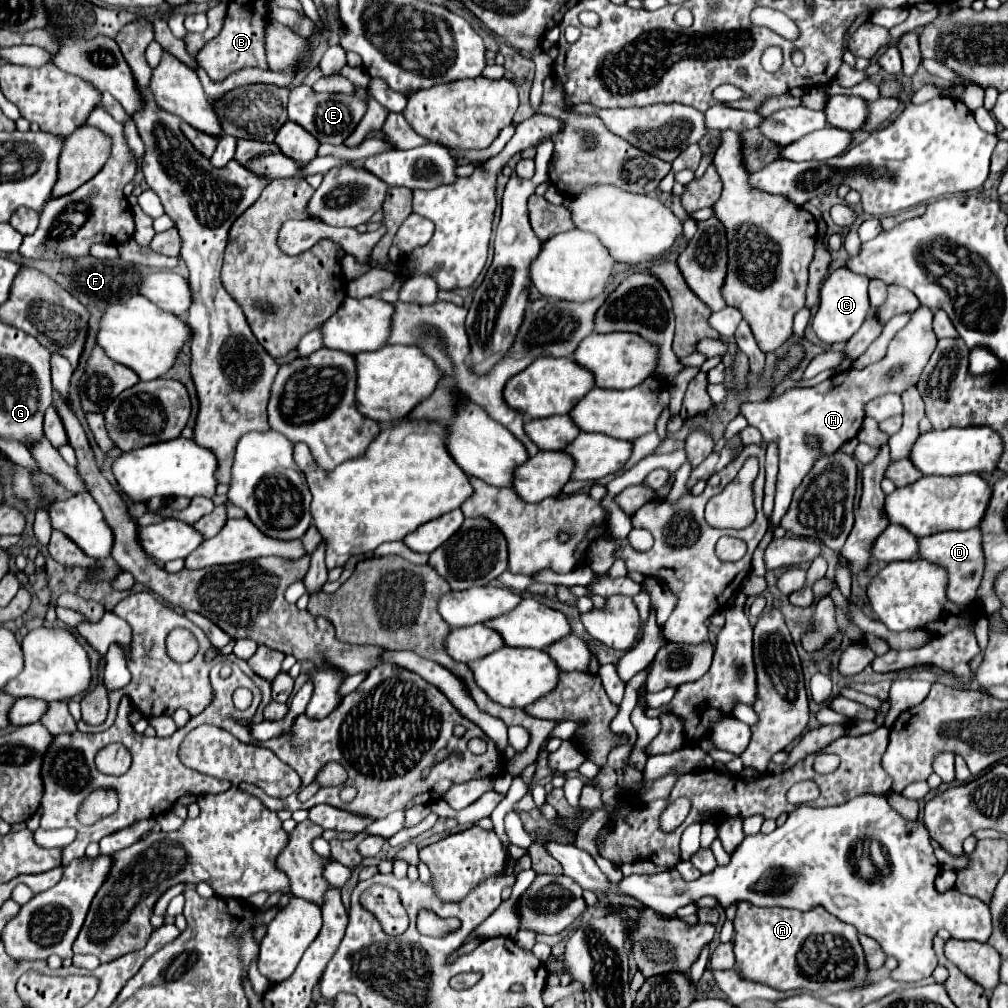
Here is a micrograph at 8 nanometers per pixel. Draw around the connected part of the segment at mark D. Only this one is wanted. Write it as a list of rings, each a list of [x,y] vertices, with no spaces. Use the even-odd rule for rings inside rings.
[[[951,530],[933,534],[929,538],[919,538],[919,558],[943,566],[947,570],[947,598],[959,606],[973,606],[975,592],[981,582],[985,558],[981,554],[981,532],[973,530]]]

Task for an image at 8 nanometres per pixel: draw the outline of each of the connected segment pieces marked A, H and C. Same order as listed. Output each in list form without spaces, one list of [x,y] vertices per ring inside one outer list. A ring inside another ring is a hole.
[[[739,902],[733,924],[737,970],[747,980],[763,982],[777,990],[813,990],[831,994],[851,990],[855,988],[855,980],[863,982],[867,976],[857,930],[829,914],[825,908],[799,912]]]
[[[919,306],[913,312],[907,326],[901,328],[895,334],[895,338],[889,342],[887,354],[879,362],[869,364],[863,370],[851,368],[851,370],[839,372],[833,378],[827,378],[825,382],[813,388],[789,390],[775,400],[755,402],[755,404],[747,402],[741,406],[741,414],[745,414],[745,418],[749,418],[749,424],[761,432],[763,440],[777,442],[777,448],[779,448],[775,508],[769,516],[769,524],[773,528],[779,528],[781,518],[789,510],[795,488],[809,474],[815,462],[825,454],[837,452],[841,444],[857,436],[857,432],[861,430],[863,418],[865,418],[865,404],[887,392],[901,394],[905,388],[917,384],[919,374],[925,368],[925,362],[929,360],[929,356],[933,354],[937,346],[937,336],[933,334],[931,320],[933,320],[933,310]],[[811,438],[819,442],[819,448],[809,446]]]
[[[845,266],[833,270],[825,278],[825,282],[821,286],[821,294],[819,294],[819,308],[817,308],[817,314],[811,320],[811,326],[813,326],[813,330],[815,330],[815,334],[819,336],[821,342],[825,342],[825,344],[847,342],[859,330],[859,326],[865,322],[865,318],[871,310],[867,286],[869,286],[867,276],[855,274],[855,272],[847,270]]]

